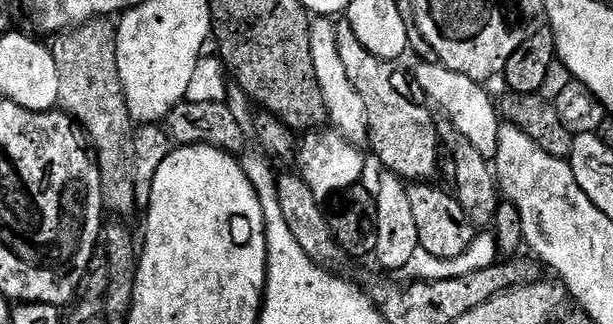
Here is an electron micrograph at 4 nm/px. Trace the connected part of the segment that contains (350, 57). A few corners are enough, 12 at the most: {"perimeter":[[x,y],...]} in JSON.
{"perimeter":[[361,47],[337,55],[369,111],[369,149],[404,182],[430,182],[437,117],[408,70]]}

